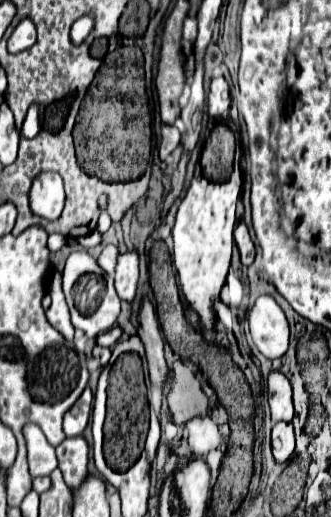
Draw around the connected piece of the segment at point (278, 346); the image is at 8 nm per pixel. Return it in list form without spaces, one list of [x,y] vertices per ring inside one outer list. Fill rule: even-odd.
[[[260,296],[248,312],[250,334],[256,348],[268,358],[282,358],[288,350],[288,320],[272,296]]]

